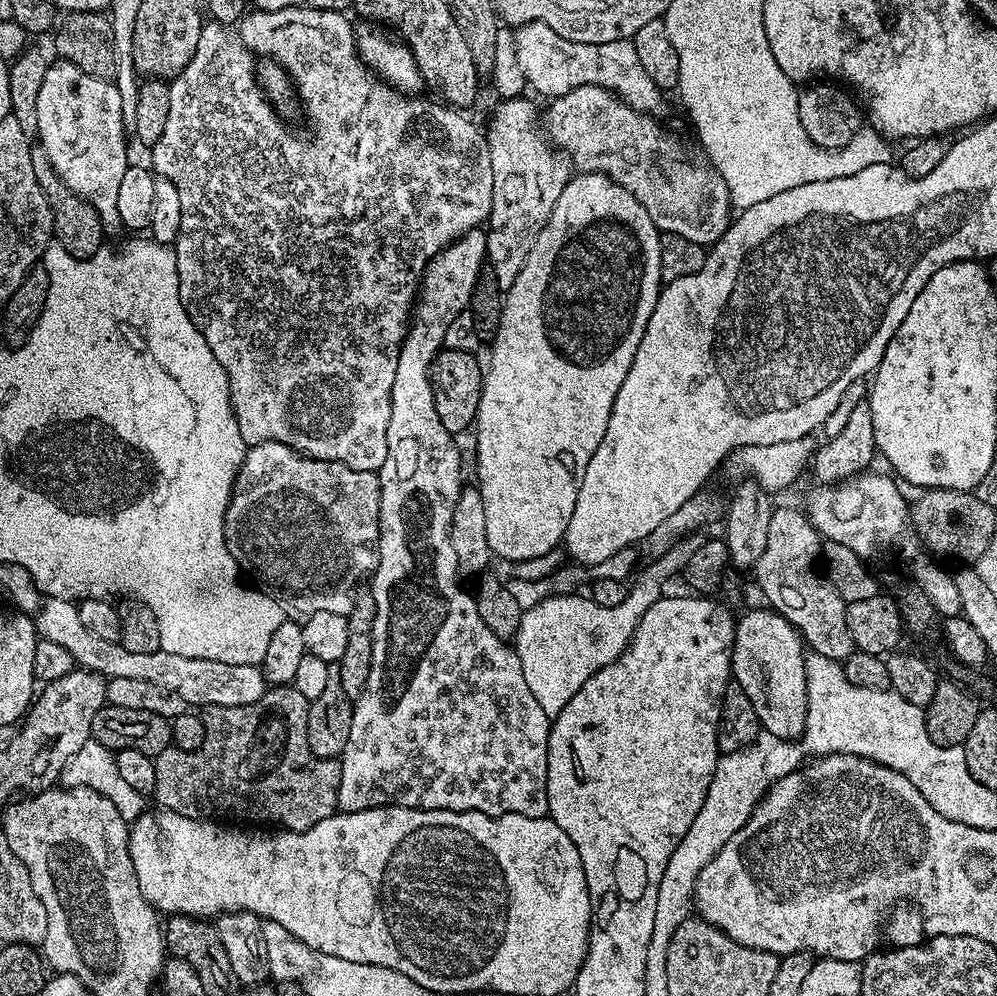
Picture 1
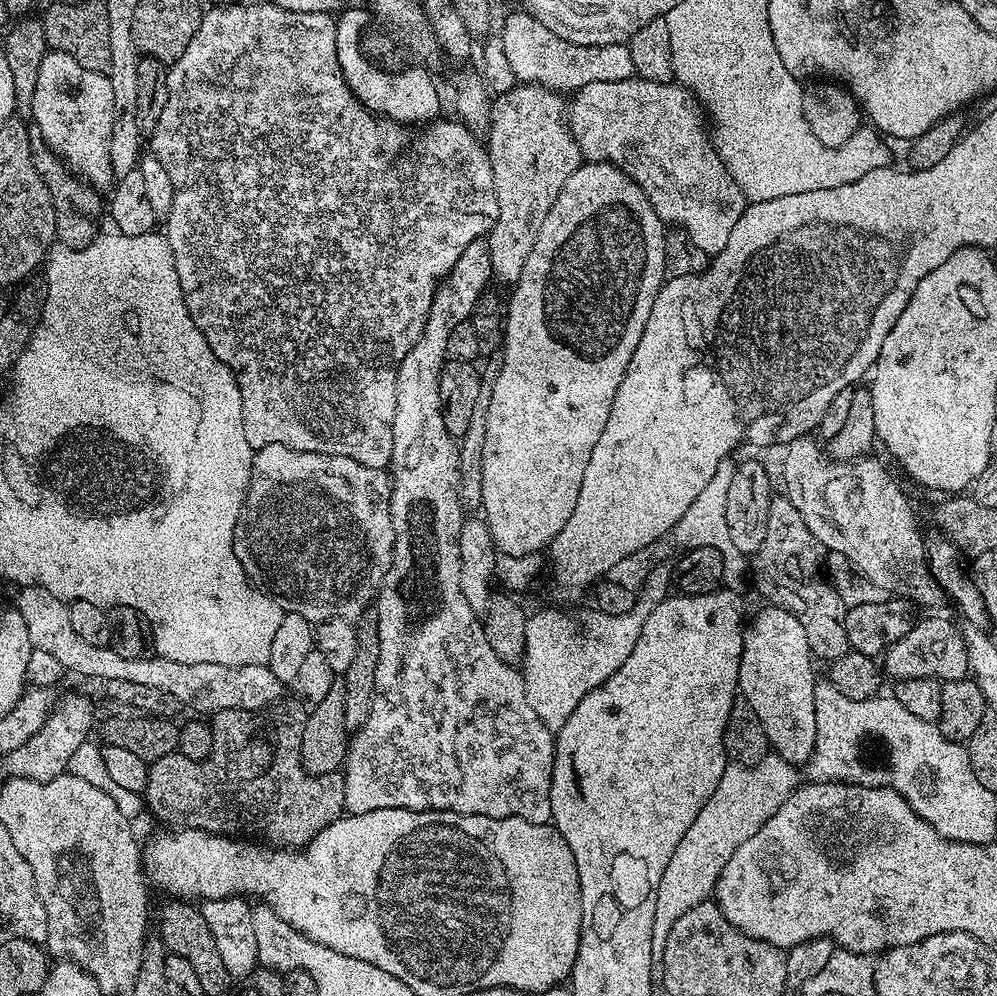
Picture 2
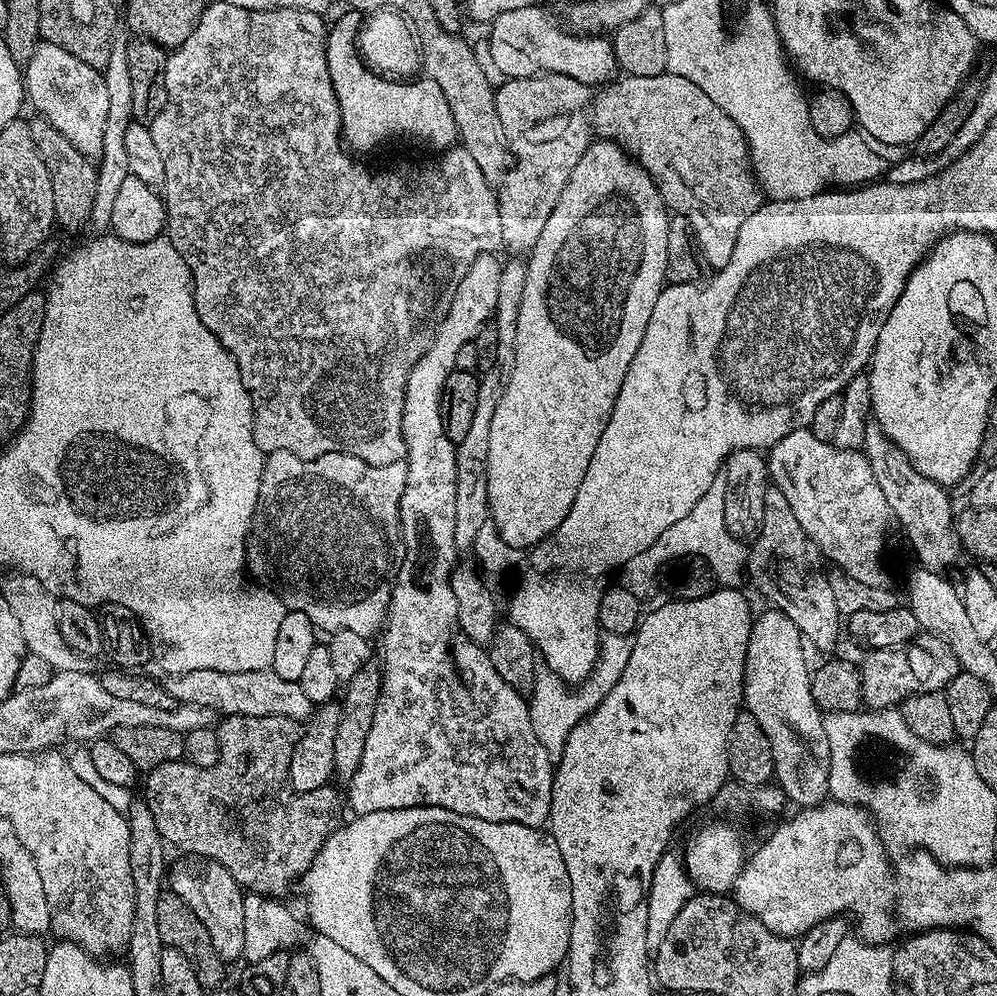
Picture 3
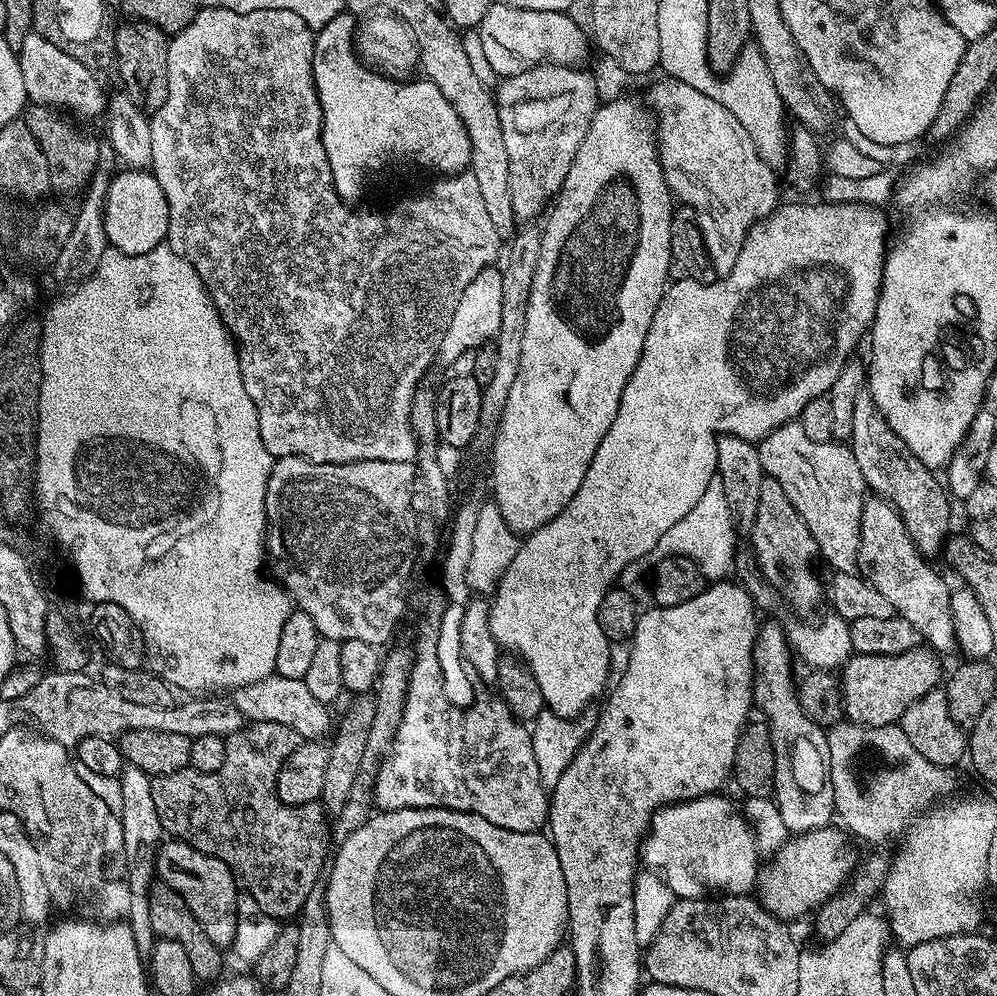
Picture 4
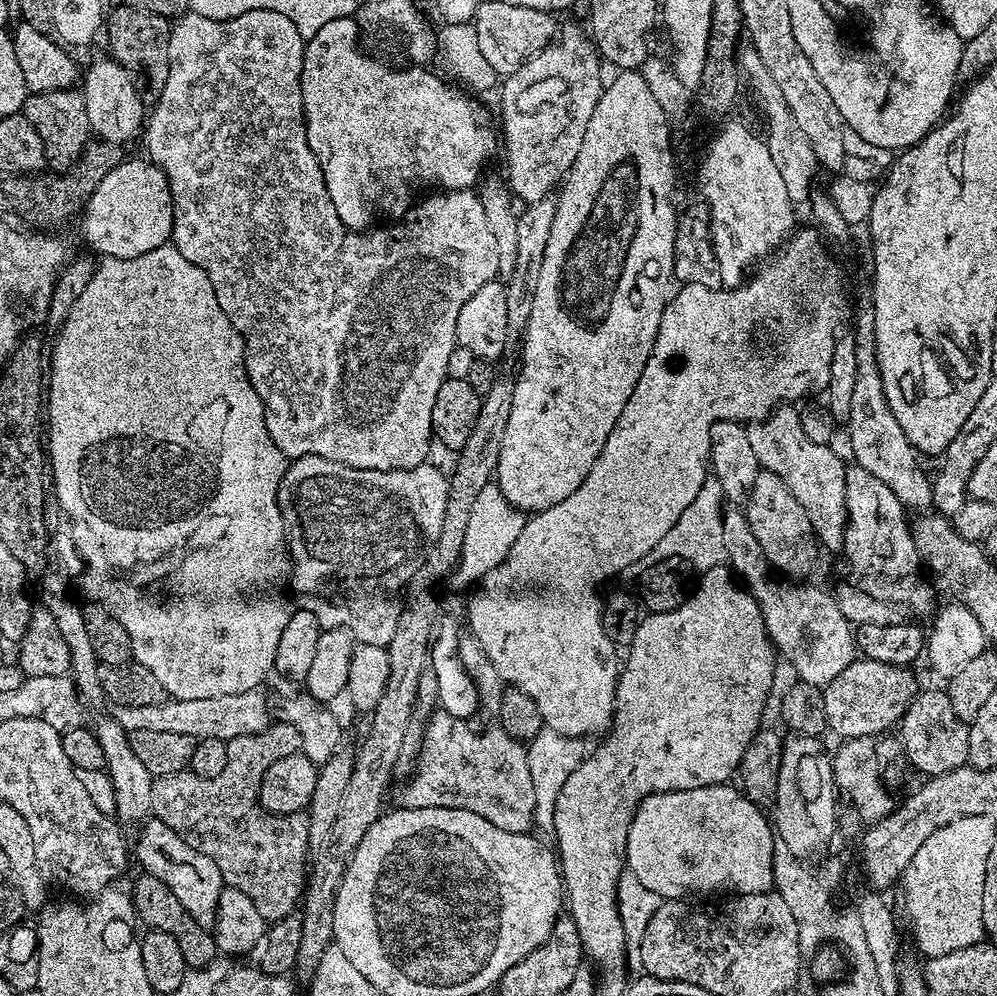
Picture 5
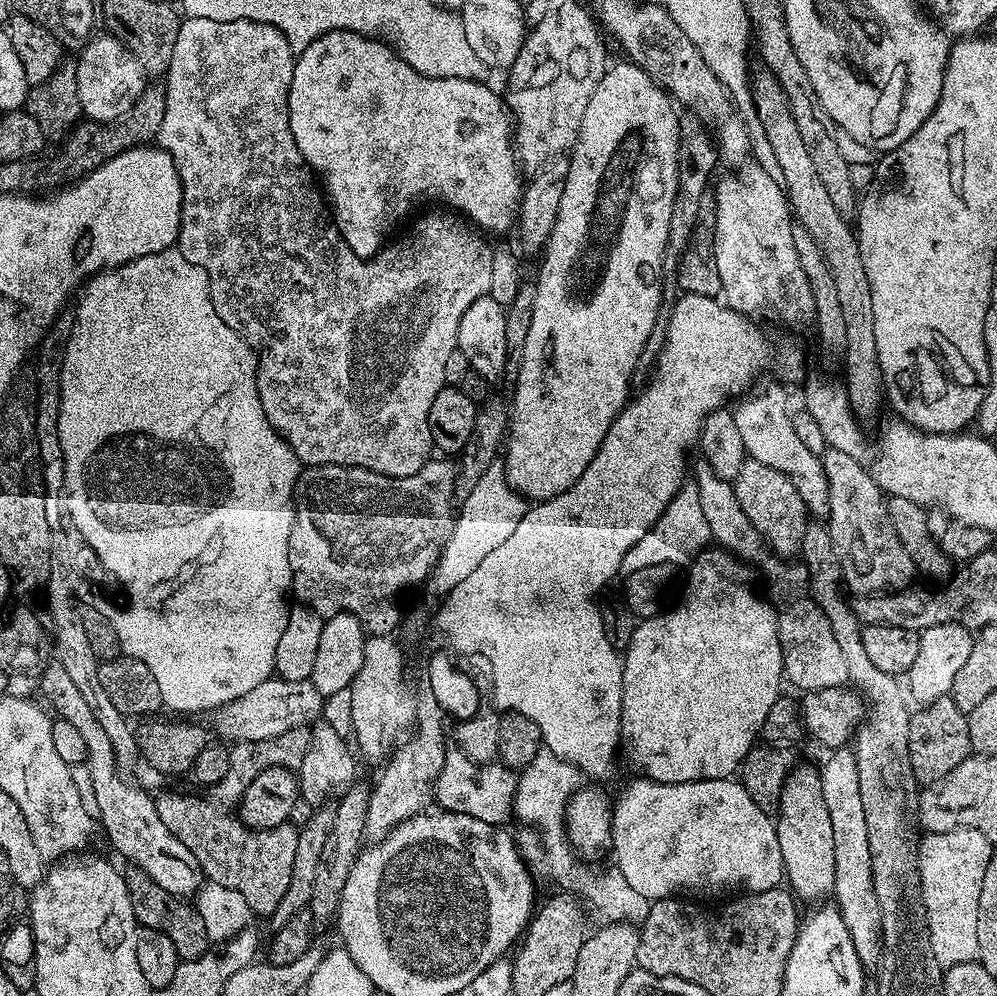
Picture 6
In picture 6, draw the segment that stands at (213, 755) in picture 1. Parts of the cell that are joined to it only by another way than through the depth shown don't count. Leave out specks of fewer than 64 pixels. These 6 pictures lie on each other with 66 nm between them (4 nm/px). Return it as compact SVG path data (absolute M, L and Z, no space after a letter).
M306 727L286 730L286 734L278 734L278 738L257 744L236 744L230 752L226 778L211 785L205 796L171 796L164 792L155 797L158 818L162 818L166 830L170 830L182 846L195 854L201 869L206 870L207 879L218 886L238 890L257 917L271 917L290 887L294 858L298 854L298 831L291 823L279 824L276 828L249 831L249 836L236 844L236 811L248 784L263 768L295 765L298 757L307 752L311 741L312 729Z

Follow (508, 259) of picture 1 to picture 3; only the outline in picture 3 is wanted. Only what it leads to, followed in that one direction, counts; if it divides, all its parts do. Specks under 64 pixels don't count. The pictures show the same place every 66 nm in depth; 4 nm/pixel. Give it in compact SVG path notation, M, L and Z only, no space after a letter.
M546 72L523 78L505 79L504 83L495 89L495 94L496 105L498 106L498 122L502 126L504 142L508 146L512 159L509 170L504 175L504 181L498 185L498 203L500 205L500 243L505 249L508 247L509 250L512 251L509 253L527 254L531 252L532 247L538 242L538 238L542 235L542 226L546 226L546 218L550 218L554 206L558 206L558 198L562 198L562 190L566 186L566 178L570 178L571 172L574 171L574 166L578 166L578 158L582 158L582 154L586 154L586 150L588 149L590 143L590 120L586 113L590 108L590 88L589 85L578 82L574 78L570 78L564 74Z

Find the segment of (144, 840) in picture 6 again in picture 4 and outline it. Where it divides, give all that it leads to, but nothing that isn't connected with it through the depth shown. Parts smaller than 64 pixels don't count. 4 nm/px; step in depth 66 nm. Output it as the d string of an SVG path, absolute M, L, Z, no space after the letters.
M168 838L156 850L156 876L159 883L170 886L190 906L190 914L198 918L202 930L214 942L214 946L227 949L236 933L236 897L238 885L232 877L232 871L218 858L210 854L202 854L202 850L194 850L186 842Z

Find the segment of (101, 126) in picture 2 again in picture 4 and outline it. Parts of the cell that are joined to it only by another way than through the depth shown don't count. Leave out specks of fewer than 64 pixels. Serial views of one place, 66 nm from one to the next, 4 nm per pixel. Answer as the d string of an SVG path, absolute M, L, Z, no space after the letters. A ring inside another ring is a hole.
M34 30L22 42L18 50L22 66L22 82L26 82L26 94L32 104L47 104L59 108L73 117L96 116L105 111L106 95L93 69L82 66L78 58L70 58L66 50L58 50L54 42L42 38ZM73 112L73 113L72 113Z

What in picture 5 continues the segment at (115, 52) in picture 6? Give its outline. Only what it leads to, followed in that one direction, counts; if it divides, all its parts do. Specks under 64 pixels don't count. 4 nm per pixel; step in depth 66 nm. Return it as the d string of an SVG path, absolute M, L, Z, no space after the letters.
M105 58L105 60L93 59L87 65L88 73L83 73L82 91L84 94L84 101L86 102L86 115L90 117L90 126L93 133L99 139L106 140L111 144L119 144L121 146L128 146L128 143L135 138L136 135L141 135L142 129L146 124L146 108L144 112L145 97L142 95L141 89L138 87L137 81L134 79L132 73L127 72L117 60Z

